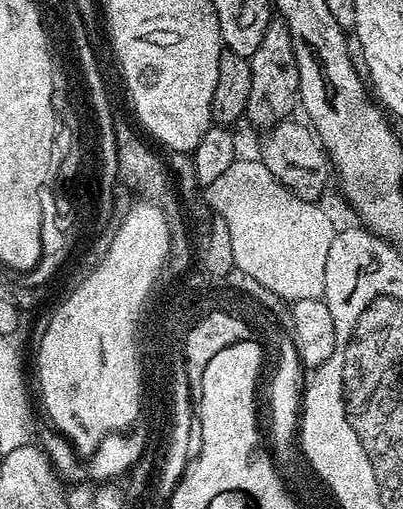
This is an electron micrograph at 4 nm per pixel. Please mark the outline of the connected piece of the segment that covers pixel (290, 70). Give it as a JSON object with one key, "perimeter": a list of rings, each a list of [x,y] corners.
{"perimeter":[[[272,18],[265,29],[265,37],[261,37],[261,45],[257,45],[257,53],[251,55],[250,61],[253,85],[249,85],[249,105],[245,119],[255,127],[267,129],[279,120],[288,118],[299,103],[297,57],[293,53],[293,41],[283,19]]]}

